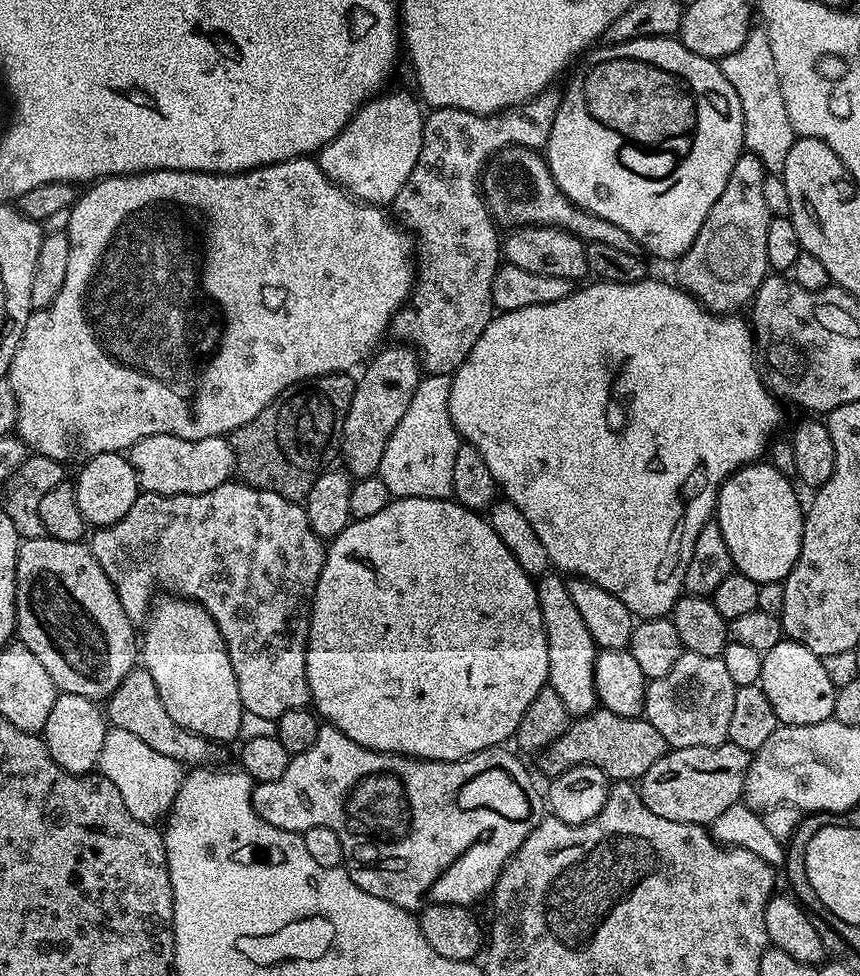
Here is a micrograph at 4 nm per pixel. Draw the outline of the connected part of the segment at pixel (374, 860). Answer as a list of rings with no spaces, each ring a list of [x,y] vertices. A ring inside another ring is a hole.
[[[321,723],[318,738],[314,738],[314,746],[310,746],[310,750],[302,750],[302,754],[291,757],[282,778],[253,787],[252,805],[262,819],[270,822],[270,826],[278,826],[278,830],[303,834],[314,826],[330,826],[330,830],[338,834],[338,842],[342,842],[348,876],[366,894],[386,898],[386,902],[394,902],[394,906],[405,908],[407,912],[413,914],[419,913],[430,904],[472,906],[475,900],[480,900],[483,896],[485,899],[496,887],[496,879],[499,878],[505,864],[512,859],[512,855],[522,846],[522,842],[526,842],[528,835],[539,826],[546,815],[546,800],[541,789],[540,792],[536,789],[527,766],[519,760],[521,757],[515,751],[507,752],[506,749],[504,746],[487,748],[461,760],[418,760],[411,756],[398,756],[395,752],[375,752],[366,746],[358,746],[354,738],[346,738],[346,734],[342,734],[342,730],[338,730],[333,724]]]

